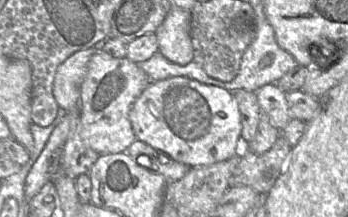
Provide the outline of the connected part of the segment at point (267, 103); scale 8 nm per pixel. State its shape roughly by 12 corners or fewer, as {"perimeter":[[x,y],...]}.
{"perimeter":[[277,84],[255,93],[270,124],[283,130],[291,120],[286,92]]}

